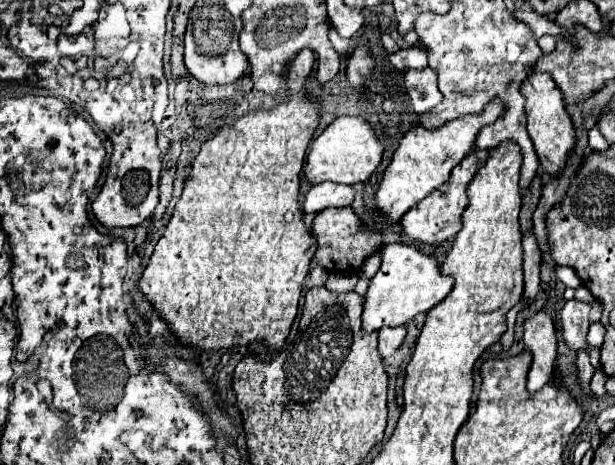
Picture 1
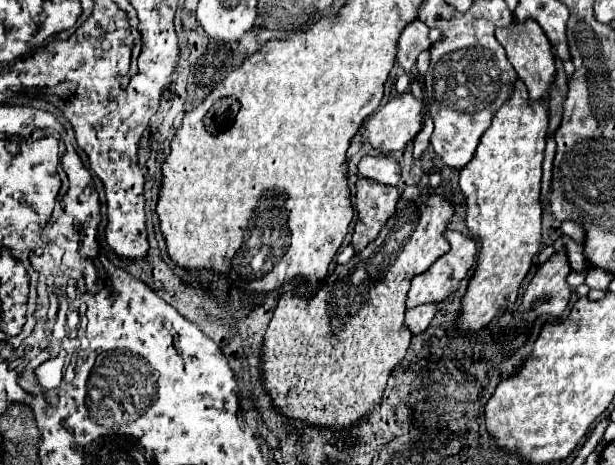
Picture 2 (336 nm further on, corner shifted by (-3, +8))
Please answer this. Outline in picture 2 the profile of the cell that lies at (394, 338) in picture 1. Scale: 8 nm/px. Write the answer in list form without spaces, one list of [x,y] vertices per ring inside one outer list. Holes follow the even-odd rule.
[[[419,305],[405,313],[405,325],[409,327],[411,335],[421,335],[429,327],[433,317],[435,317],[435,305]]]

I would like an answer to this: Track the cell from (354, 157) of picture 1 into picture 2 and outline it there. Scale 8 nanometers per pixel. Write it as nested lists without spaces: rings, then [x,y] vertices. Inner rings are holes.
[[[403,93],[385,103],[369,121],[365,137],[371,147],[383,155],[405,149],[421,129],[423,103],[411,93]]]

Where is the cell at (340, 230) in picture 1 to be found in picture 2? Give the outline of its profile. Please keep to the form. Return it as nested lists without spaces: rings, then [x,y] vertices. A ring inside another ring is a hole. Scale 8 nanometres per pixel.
[[[359,179],[355,185],[355,231],[351,237],[351,245],[355,249],[355,255],[359,255],[385,227],[387,219],[395,213],[399,191],[389,185],[381,185],[369,179]]]

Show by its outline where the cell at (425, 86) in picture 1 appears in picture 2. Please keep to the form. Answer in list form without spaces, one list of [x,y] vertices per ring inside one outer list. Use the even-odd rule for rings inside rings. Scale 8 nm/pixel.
[[[413,21],[409,23],[397,43],[397,63],[409,73],[411,67],[415,65],[419,53],[427,51],[431,47],[431,41],[427,39],[429,27],[421,21]]]

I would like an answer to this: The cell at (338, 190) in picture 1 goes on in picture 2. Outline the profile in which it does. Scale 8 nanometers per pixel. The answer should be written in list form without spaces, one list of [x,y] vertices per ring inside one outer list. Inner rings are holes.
[[[367,155],[357,165],[359,177],[371,179],[383,185],[397,185],[401,169],[393,157],[387,155]]]

